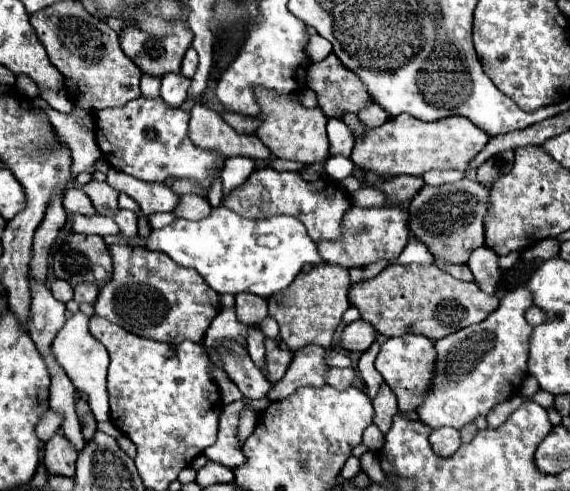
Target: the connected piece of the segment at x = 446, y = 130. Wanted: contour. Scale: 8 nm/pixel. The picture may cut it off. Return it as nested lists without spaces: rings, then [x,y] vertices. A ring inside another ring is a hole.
[[[399,115],[397,119],[389,119],[377,131],[357,139],[351,161],[361,169],[369,169],[379,175],[423,175],[431,169],[465,171],[467,163],[487,145],[487,141],[489,135],[465,117],[453,115],[449,119],[425,123],[411,115]]]

